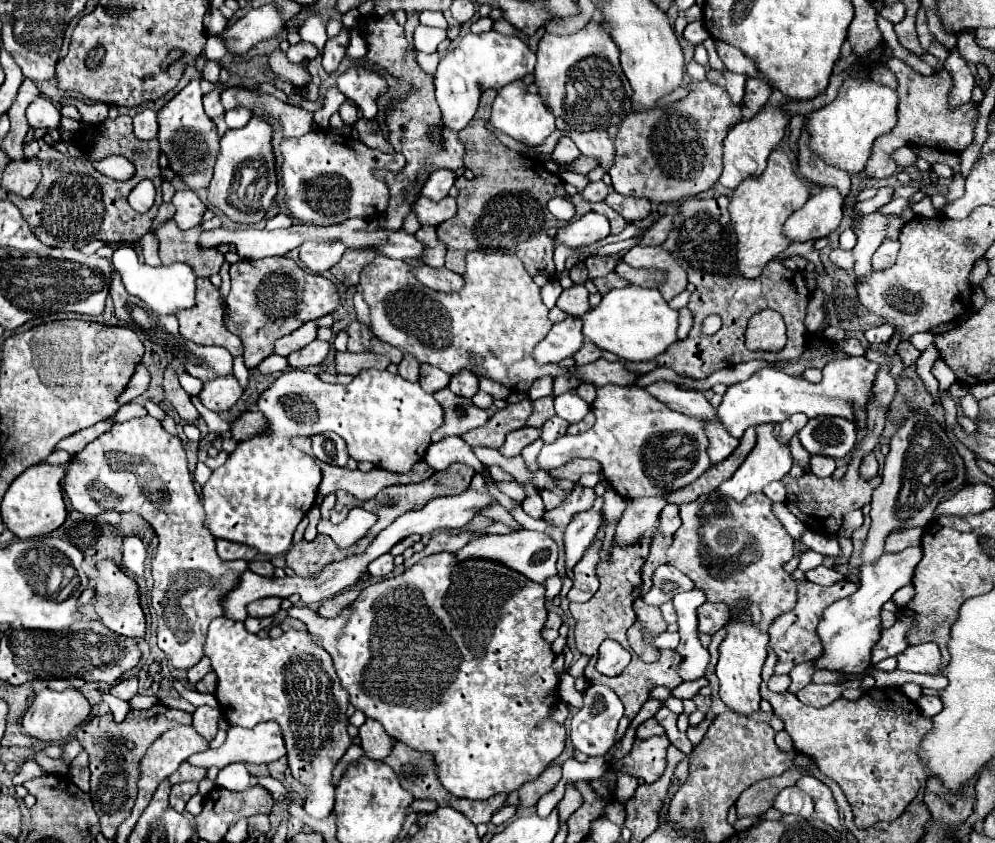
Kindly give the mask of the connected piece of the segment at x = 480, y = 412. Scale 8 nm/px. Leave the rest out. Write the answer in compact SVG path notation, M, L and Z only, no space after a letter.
M447 387L441 391L435 391L433 397L445 411L445 421L443 421L441 429L437 429L437 433L433 433L433 441L441 441L447 435L463 435L465 431L485 425L489 419L485 409L475 407L471 399L457 397Z

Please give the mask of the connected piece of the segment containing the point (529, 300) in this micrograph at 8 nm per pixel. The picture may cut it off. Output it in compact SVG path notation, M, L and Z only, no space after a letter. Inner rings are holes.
M479 251L467 253L466 262L465 285L461 291L441 293L421 285L409 271L409 265L401 259L389 259L383 255L375 257L363 269L359 283L361 295L371 311L373 333L381 341L413 355L419 363L435 365L449 375L467 369L479 377L499 381L517 391L529 391L533 381L543 375L559 377L567 373L577 373L585 383L591 381L597 387L607 383L635 385L639 373L625 369L621 361L609 363L605 359L597 359L589 365L573 369L535 363L531 357L533 347L553 325L547 317L549 309L539 297L541 289L523 269L519 257ZM473 355L479 355L483 361L473 363Z

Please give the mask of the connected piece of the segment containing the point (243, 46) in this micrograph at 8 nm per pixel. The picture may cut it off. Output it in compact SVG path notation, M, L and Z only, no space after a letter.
M263 5L253 9L243 19L233 23L229 29L217 33L219 39L225 39L225 45L231 55L247 55L247 51L263 39L277 35L283 29L281 13L275 5Z

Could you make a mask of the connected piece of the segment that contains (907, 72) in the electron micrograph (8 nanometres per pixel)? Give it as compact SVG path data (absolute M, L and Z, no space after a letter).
M889 59L883 63L887 69L895 71L895 77L899 81L897 93L899 93L899 107L897 107L897 125L893 127L891 133L881 135L875 143L873 143L873 151L871 157L865 165L865 173L873 179L885 179L889 175L895 173L897 165L891 159L891 153L897 151L899 147L933 147L933 149L941 149L941 151L963 151L967 145L971 145L971 133L975 129L977 117L979 117L979 107L975 103L967 103L961 109L951 109L949 107L949 83L941 77L941 73L945 73L945 69L941 69L939 73L931 75L931 77L923 77L917 75L915 69L911 69L909 65L897 61L897 59Z

